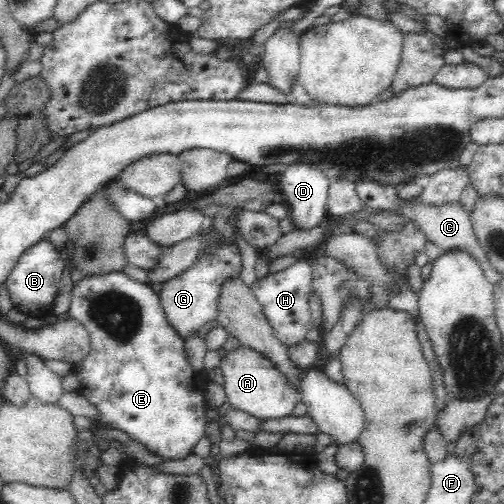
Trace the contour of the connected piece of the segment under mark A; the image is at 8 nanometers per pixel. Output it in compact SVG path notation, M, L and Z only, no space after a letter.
M242 344L224 354L219 368L223 372L228 404L258 419L279 419L290 415L292 409L301 401L296 386L289 384L276 365L262 353Z

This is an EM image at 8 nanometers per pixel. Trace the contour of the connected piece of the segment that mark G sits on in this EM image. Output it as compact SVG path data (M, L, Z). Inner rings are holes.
M220 241L215 245L208 245L197 258L195 265L163 283L159 292L163 312L168 323L178 331L182 339L197 333L209 322L217 320L218 298L222 284L230 278L239 278L240 272L242 272L242 254L238 246L235 242Z

